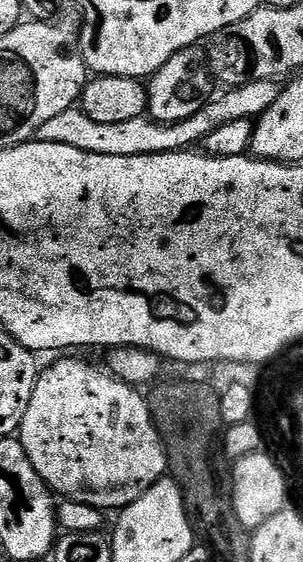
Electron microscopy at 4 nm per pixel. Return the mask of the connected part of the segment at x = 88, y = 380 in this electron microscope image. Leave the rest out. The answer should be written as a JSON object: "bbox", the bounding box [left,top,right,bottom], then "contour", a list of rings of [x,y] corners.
{"bbox":[18,357,168,509],"contour":[[[72,357],[57,358],[60,359],[57,363],[50,364],[45,371],[43,368],[37,374],[34,393],[30,397],[30,405],[26,409],[26,417],[22,421],[18,432],[20,443],[24,446],[26,455],[33,463],[34,469],[57,496],[64,495],[60,497],[73,503],[85,503],[91,507],[101,509],[107,509],[107,507],[116,507],[115,509],[129,507],[131,503],[138,501],[138,497],[142,497],[142,493],[146,493],[156,482],[165,478],[168,471],[168,452],[164,446],[161,432],[158,430],[158,425],[152,420],[152,409],[149,400],[145,396],[143,399],[140,396],[143,394],[137,388],[132,387],[129,383],[124,383],[118,376],[113,375],[111,370],[105,369],[103,366],[101,366],[102,368],[95,367],[94,364],[87,363],[84,359],[68,358]]]}

